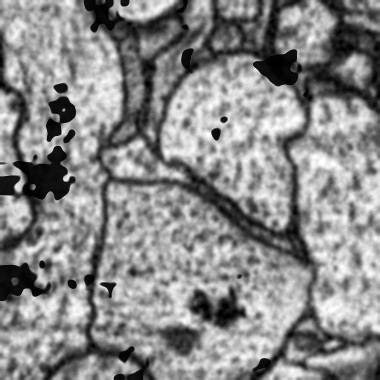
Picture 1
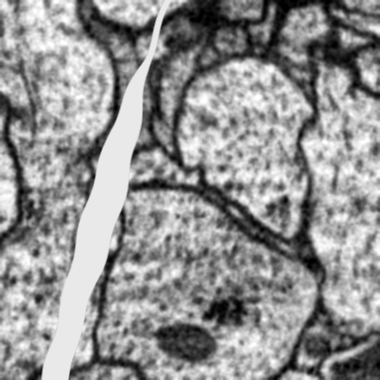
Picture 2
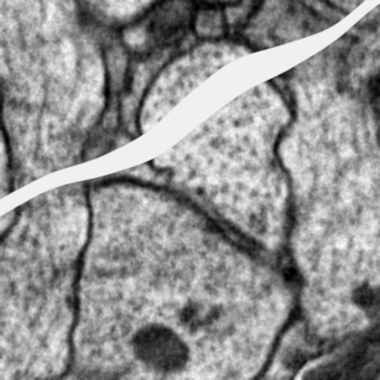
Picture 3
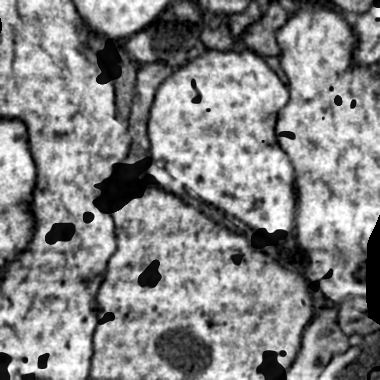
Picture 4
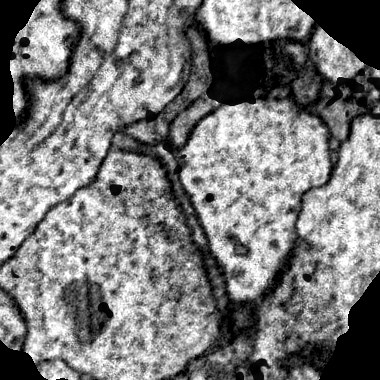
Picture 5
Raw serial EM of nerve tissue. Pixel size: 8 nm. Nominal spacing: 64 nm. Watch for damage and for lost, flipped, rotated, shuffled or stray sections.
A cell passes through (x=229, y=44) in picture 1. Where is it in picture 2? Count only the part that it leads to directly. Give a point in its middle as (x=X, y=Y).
(x=232, y=39)

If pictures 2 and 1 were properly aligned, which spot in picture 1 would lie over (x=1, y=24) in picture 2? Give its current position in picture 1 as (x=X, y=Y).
(x=23, y=29)

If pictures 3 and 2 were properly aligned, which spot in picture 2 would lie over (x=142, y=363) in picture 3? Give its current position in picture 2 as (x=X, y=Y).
(x=163, y=357)

